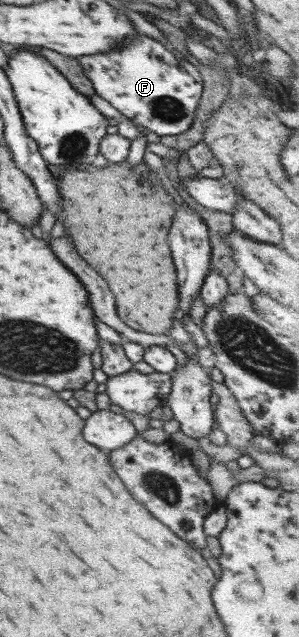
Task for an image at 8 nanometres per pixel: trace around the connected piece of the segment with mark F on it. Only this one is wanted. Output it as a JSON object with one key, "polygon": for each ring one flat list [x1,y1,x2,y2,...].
{"polygon":[[137,35,127,47,95,55,77,58,83,72,93,84,95,93,109,101,115,109,133,120,140,127,152,132,153,136,179,135,187,131,194,121,197,106,202,94,202,77,198,68,190,62,177,59,159,41,145,35]]}

